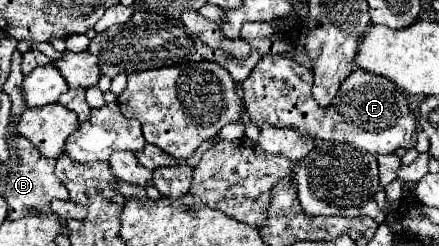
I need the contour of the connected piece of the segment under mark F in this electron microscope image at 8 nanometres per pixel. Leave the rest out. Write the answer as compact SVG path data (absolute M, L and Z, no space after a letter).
M264 56L242 82L242 90L246 112L254 126L262 128L262 124L270 124L276 128L296 128L296 132L314 140L348 142L374 156L408 148L416 128L402 92L390 80L362 70L352 72L342 82L330 108L322 108L314 102L312 72L286 56Z

